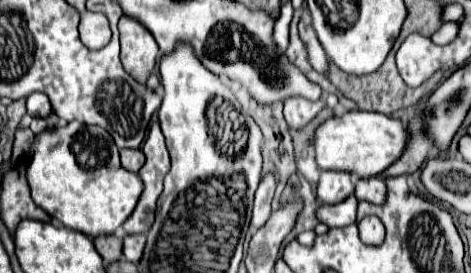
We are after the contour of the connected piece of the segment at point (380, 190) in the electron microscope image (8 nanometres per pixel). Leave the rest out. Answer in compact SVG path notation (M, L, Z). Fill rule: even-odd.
M378 177L360 179L356 183L356 195L360 201L368 201L374 205L382 205L386 201L386 183Z

